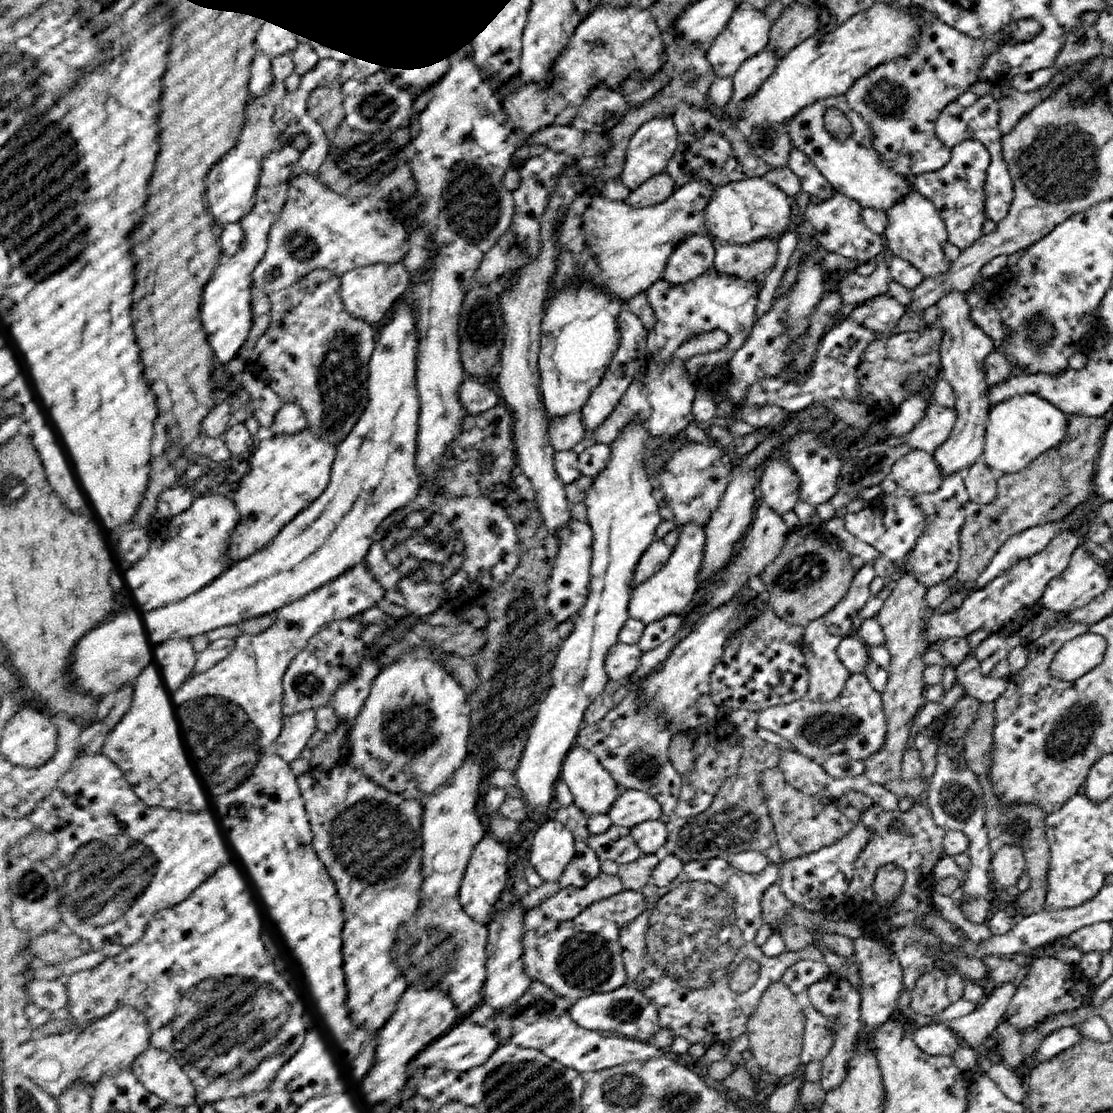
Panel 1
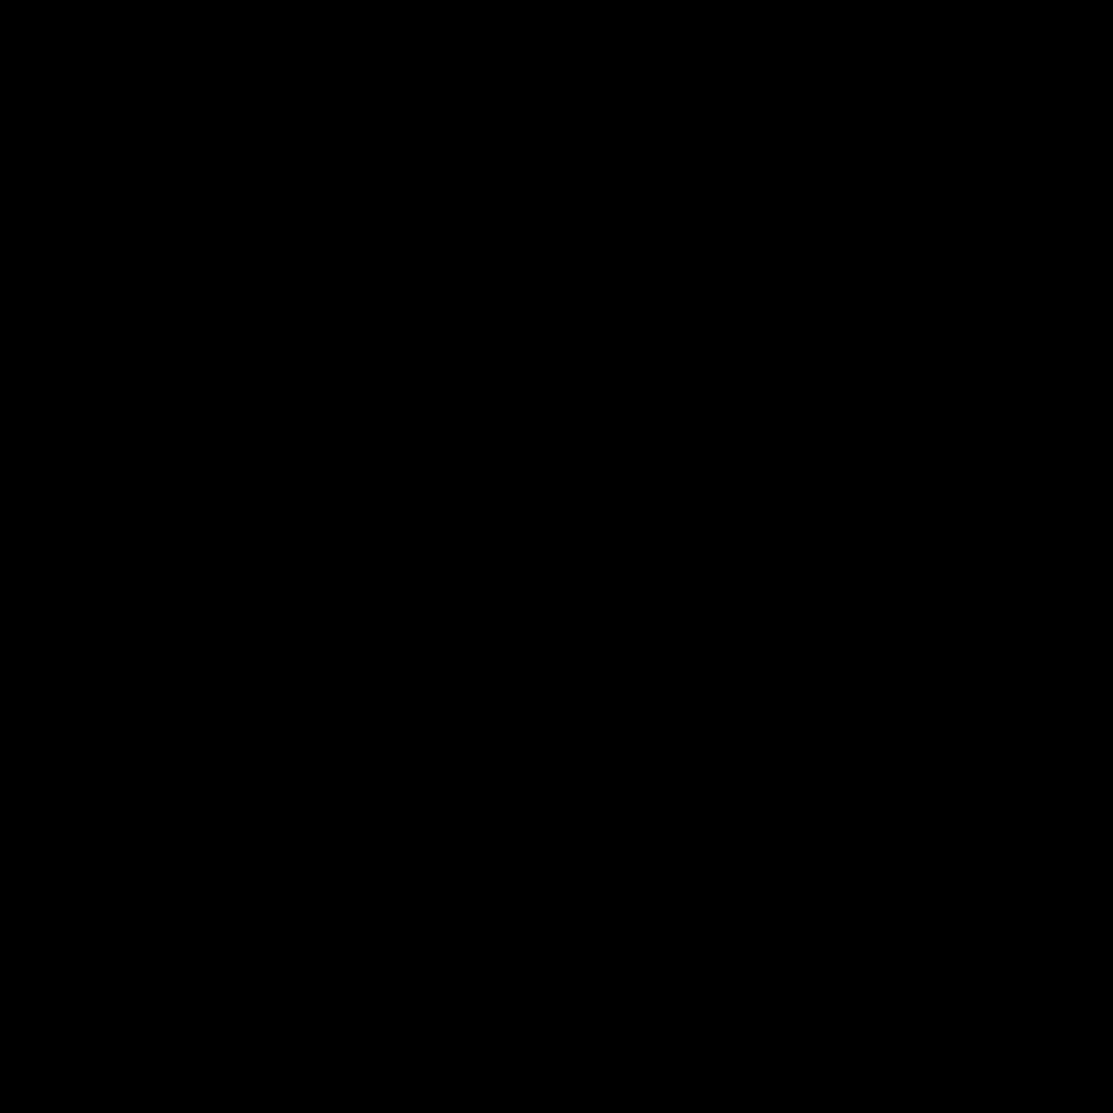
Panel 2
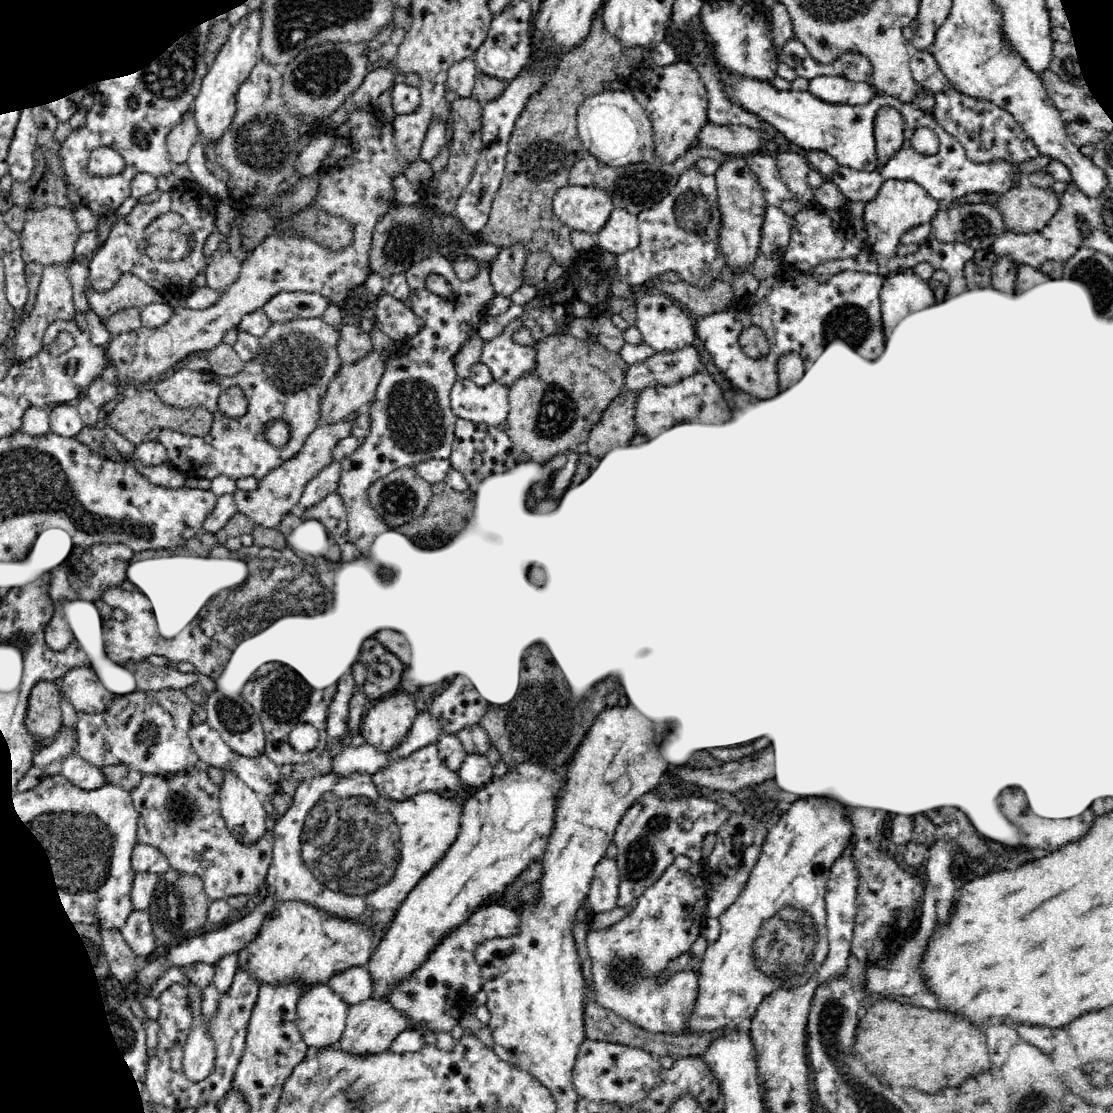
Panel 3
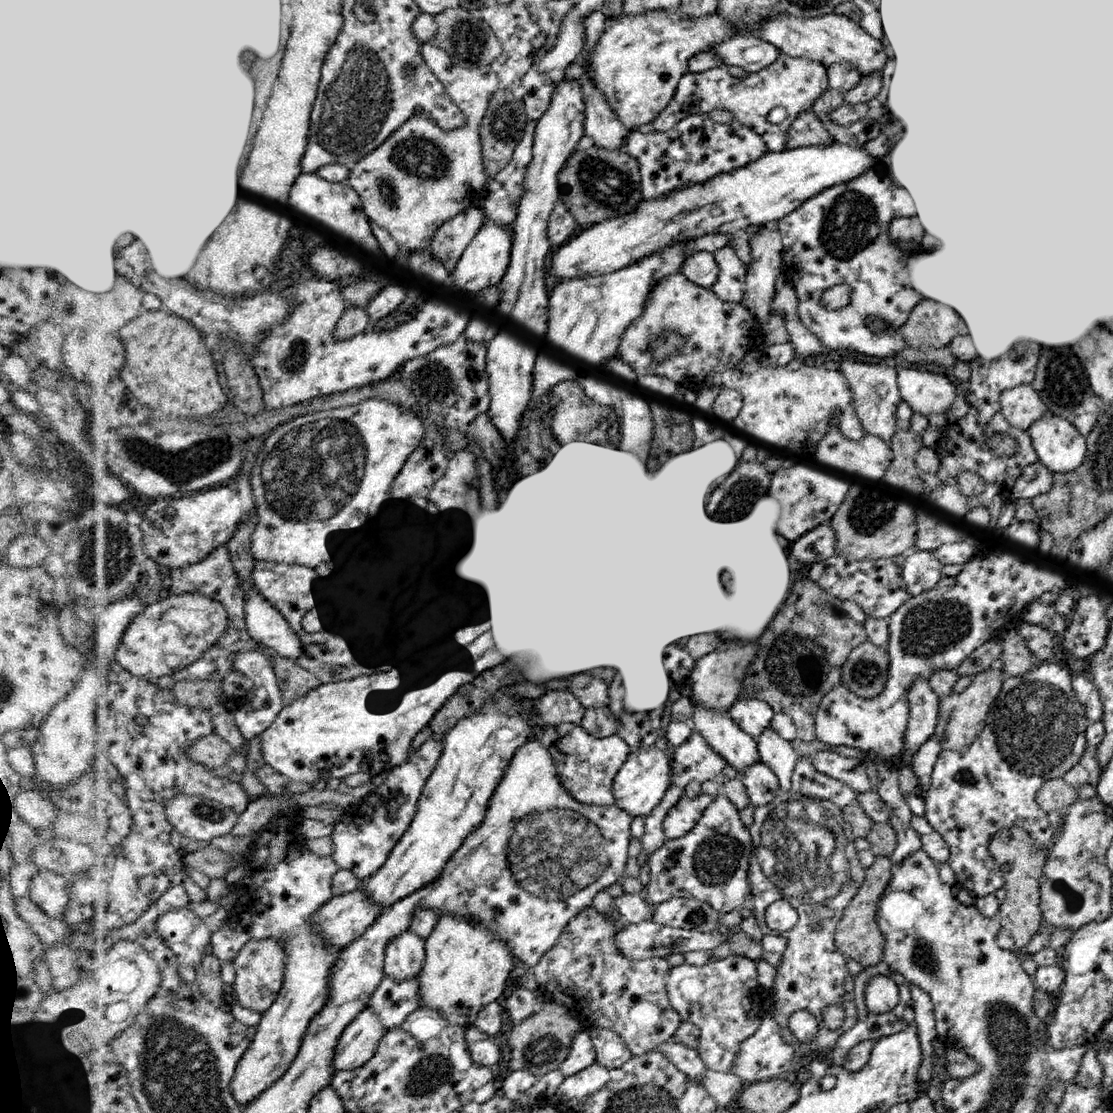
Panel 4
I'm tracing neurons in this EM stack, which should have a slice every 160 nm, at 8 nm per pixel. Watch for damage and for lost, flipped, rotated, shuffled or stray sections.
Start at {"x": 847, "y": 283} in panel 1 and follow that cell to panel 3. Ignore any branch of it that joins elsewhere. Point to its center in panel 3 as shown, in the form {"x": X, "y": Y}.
{"x": 775, "y": 193}

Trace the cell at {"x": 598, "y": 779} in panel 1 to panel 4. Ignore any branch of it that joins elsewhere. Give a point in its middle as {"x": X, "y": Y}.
{"x": 728, "y": 738}

